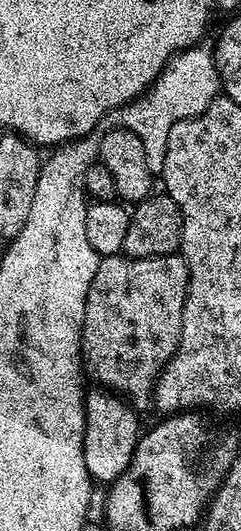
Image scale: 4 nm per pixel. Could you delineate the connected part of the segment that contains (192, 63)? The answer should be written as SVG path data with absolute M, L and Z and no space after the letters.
M208 42L193 44L190 48L176 53L149 88L132 103L112 110L101 123L103 129L123 128L134 132L140 142L144 142L144 154L151 165L160 166L164 162L164 154L168 146L168 130L176 126L176 122L184 122L193 116L199 116L220 94L218 63L214 57L214 44Z

